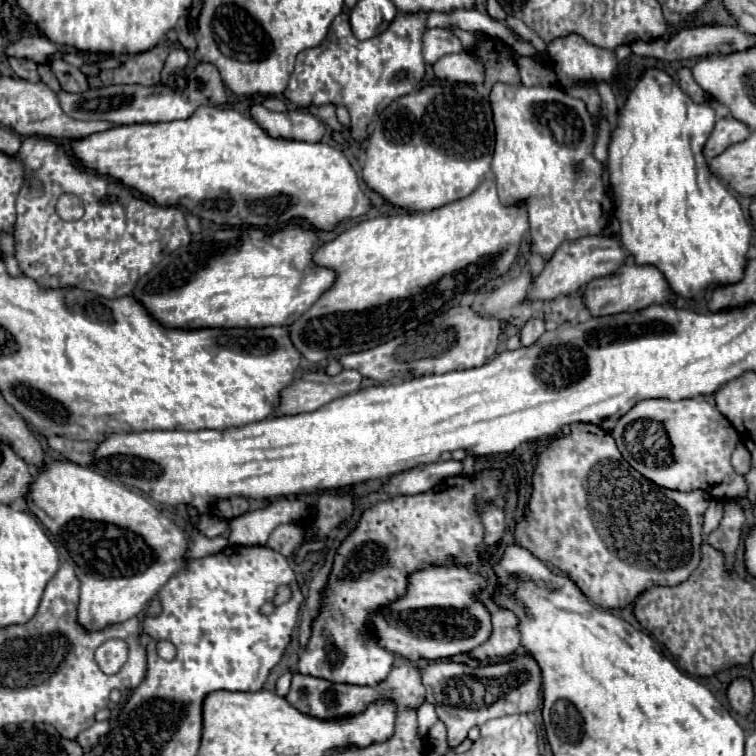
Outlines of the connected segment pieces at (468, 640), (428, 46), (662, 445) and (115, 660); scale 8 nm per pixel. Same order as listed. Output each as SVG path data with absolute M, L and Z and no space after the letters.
M443 564L409 576L409 588L401 600L385 606L373 618L373 634L383 648L409 660L439 660L471 652L491 636L491 614L479 600L487 578L465 566Z
M433 28L423 34L423 58L427 64L435 64L439 58L461 50L461 42L445 28Z
M643 400L619 418L611 436L623 458L657 486L693 492L705 490L717 500L741 500L749 484L731 466L731 454L739 444L733 424L705 400Z
M119 639L107 640L95 651L95 660L101 671L107 675L117 673L127 658L127 644Z

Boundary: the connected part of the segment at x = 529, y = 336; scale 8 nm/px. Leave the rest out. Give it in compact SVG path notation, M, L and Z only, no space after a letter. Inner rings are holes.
M531 318L521 330L521 344L523 346L535 344L543 332L545 332L545 322L539 318Z

